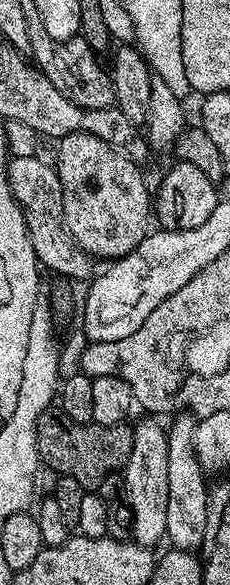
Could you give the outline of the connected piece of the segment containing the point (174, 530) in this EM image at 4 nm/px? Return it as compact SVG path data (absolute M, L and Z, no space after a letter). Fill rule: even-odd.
M178 414L168 424L168 526L166 540L171 549L179 552L197 553L207 543L208 529L212 524L212 512L206 503L210 496L206 493L207 475L194 457L195 417ZM203 543L203 544L202 544ZM202 544L202 545L201 545ZM198 547L200 547L198 549Z

